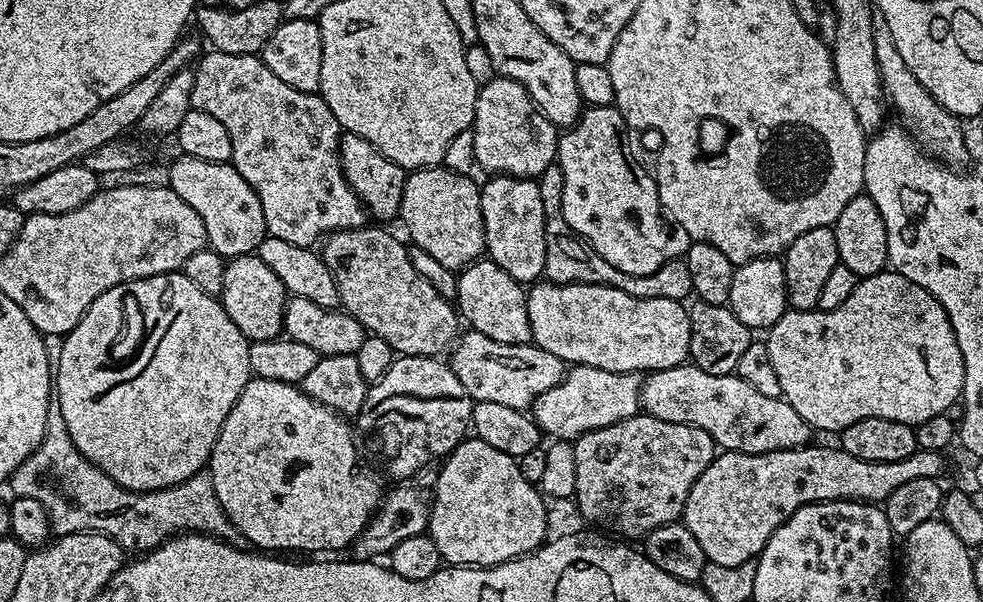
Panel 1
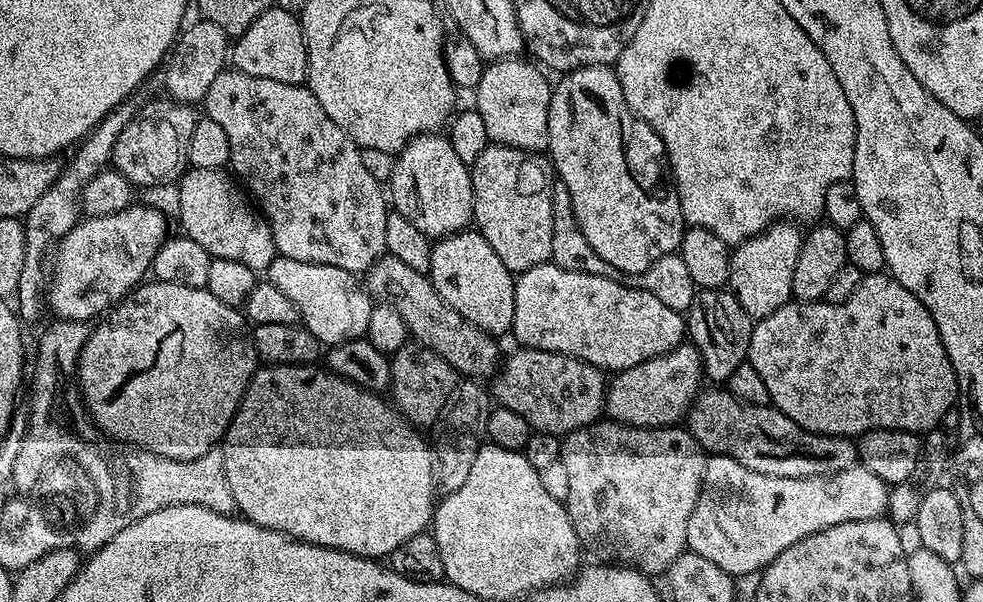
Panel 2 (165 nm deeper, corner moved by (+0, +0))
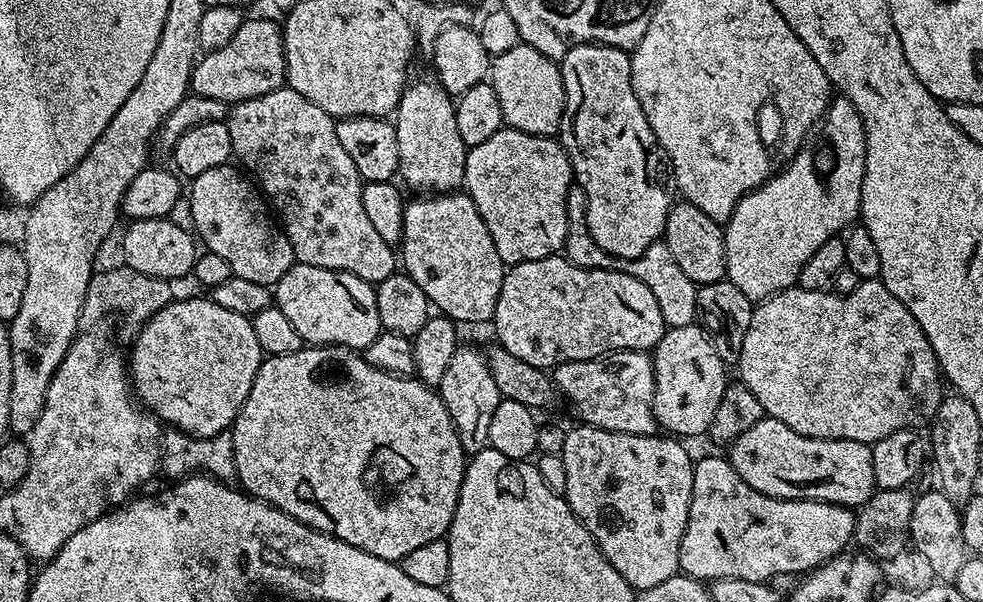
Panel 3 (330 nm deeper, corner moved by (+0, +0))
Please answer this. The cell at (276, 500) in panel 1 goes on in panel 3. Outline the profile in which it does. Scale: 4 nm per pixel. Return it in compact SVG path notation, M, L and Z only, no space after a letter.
M337 344L305 346L294 354L261 359L260 369L254 378L254 386L250 386L250 394L246 394L246 402L236 415L230 431L234 442L236 480L247 495L255 496L257 500L290 514L290 518L310 526L316 532L324 532L350 546L358 546L366 550L366 554L399 562L417 546L426 546L426 542L441 539L454 518L454 510L458 506L458 494L464 481L466 453L439 391L412 376L395 376L384 370L378 370L370 366L359 351L339 348Z

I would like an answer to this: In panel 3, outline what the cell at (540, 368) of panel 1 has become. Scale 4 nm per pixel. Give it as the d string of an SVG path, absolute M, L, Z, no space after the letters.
M613 352L593 360L575 360L554 369L557 393L568 399L580 424L592 424L622 434L655 436L658 432L652 399L656 389L652 356L648 352Z

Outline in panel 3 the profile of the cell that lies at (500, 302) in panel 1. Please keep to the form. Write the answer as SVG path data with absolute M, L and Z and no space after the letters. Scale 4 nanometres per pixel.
M460 190L416 199L420 200L404 206L403 271L422 286L422 294L426 294L429 305L437 313L461 325L487 325L498 306L498 294L502 294L506 265L498 258L498 249L494 246L494 238L490 238L490 230L486 230L486 222L482 222L472 199Z

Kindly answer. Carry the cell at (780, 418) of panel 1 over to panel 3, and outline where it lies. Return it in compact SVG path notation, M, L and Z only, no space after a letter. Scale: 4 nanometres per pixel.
M773 416L754 422L750 430L732 441L726 456L747 484L770 498L817 500L856 510L861 504L867 504L873 492L877 491L869 445L853 440L803 436Z

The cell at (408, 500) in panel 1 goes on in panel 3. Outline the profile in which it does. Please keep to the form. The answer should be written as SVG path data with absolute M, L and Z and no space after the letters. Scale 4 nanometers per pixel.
M457 347L450 358L450 366L446 366L446 374L442 374L438 391L458 430L458 438L462 442L465 453L475 454L488 447L490 418L494 410L498 410L502 397L498 385L494 383L494 374L490 374L485 353L479 352L476 348Z

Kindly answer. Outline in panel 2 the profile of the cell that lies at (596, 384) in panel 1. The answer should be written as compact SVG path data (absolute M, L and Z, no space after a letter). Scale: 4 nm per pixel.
M685 342L658 358L650 358L638 366L630 366L615 373L606 388L604 407L615 423L626 424L630 428L670 428L679 425L687 417L692 401L701 391L700 380L702 381L700 351L691 342Z

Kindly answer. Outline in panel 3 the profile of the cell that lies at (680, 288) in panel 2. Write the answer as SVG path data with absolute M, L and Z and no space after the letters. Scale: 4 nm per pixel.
M573 186L568 191L566 214L568 215L568 225L566 226L566 242L562 252L574 266L625 272L634 278L638 278L638 282L642 282L642 286L646 286L646 290L650 290L650 294L654 294L654 298L658 302L658 310L662 310L662 318L668 328L690 326L697 323L698 298L696 297L696 290L698 285L690 278L686 278L682 266L678 266L678 262L674 262L674 254L670 254L670 246L666 246L663 239L655 240L650 246L646 246L644 253L633 260L618 258L612 256L606 250L602 250L598 246L598 242L594 242L594 238L588 232L586 194L579 186Z

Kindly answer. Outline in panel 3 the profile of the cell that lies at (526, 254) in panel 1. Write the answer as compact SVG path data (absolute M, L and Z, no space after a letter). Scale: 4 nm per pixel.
M505 126L490 134L486 142L469 148L466 154L463 191L474 202L482 222L486 222L486 230L490 230L490 238L494 238L494 246L498 249L498 258L502 258L506 266L555 256L563 249L568 225L566 198L573 186L568 156L559 139L551 136L535 136Z

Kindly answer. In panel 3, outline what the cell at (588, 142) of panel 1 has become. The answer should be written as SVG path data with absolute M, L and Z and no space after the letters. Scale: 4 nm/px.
M575 44L573 48L568 49L568 52L564 55L564 59L559 61L559 65L562 82L564 83L564 113L562 114L558 139L564 147L564 153L568 156L575 183L586 194L588 232L594 238L594 242L598 242L598 246L602 250L606 250L612 256L617 256L618 258L633 260L644 253L646 246L650 246L655 240L663 237L668 211L672 209L674 203L674 192L670 187L670 168L666 163L664 149L656 141L654 130L650 130L650 122L646 122L646 114L642 114L642 106L634 94L634 86L632 85L632 57L625 49L615 48L609 44Z

